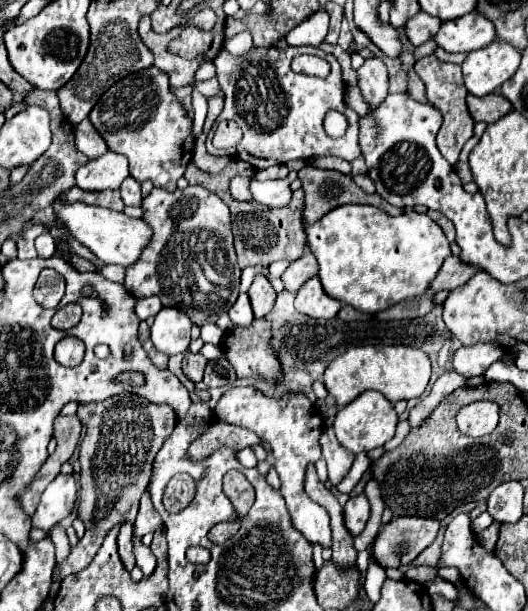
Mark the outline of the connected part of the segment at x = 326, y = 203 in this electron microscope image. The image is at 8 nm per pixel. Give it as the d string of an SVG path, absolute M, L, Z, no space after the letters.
M305 165L299 171L299 179L301 179L303 191L305 191L305 211L303 211L305 223L313 223L321 215L325 215L327 211L331 211L331 209L335 209L339 205L345 205L345 203L365 203L365 205L373 205L373 207L379 207L379 209L387 211L389 215L401 215L403 213L401 207L393 207L389 201L381 199L377 193L367 195L361 187L355 185L355 181L349 175L343 175L339 171L325 171L325 169L317 169L313 165Z

